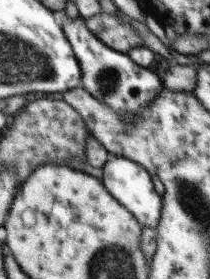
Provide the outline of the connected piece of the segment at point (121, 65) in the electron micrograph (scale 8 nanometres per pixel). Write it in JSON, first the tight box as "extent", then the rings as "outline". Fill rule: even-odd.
{"extent":[63,16,165,113],"outline":[[[63,16],[64,34],[71,44],[73,53],[81,66],[82,89],[93,95],[101,104],[107,104],[113,112],[135,113],[141,112],[149,102],[153,102],[159,92],[165,89],[159,77],[148,68],[137,65],[126,53],[115,51],[97,39],[86,26],[83,17],[73,19]]]}

